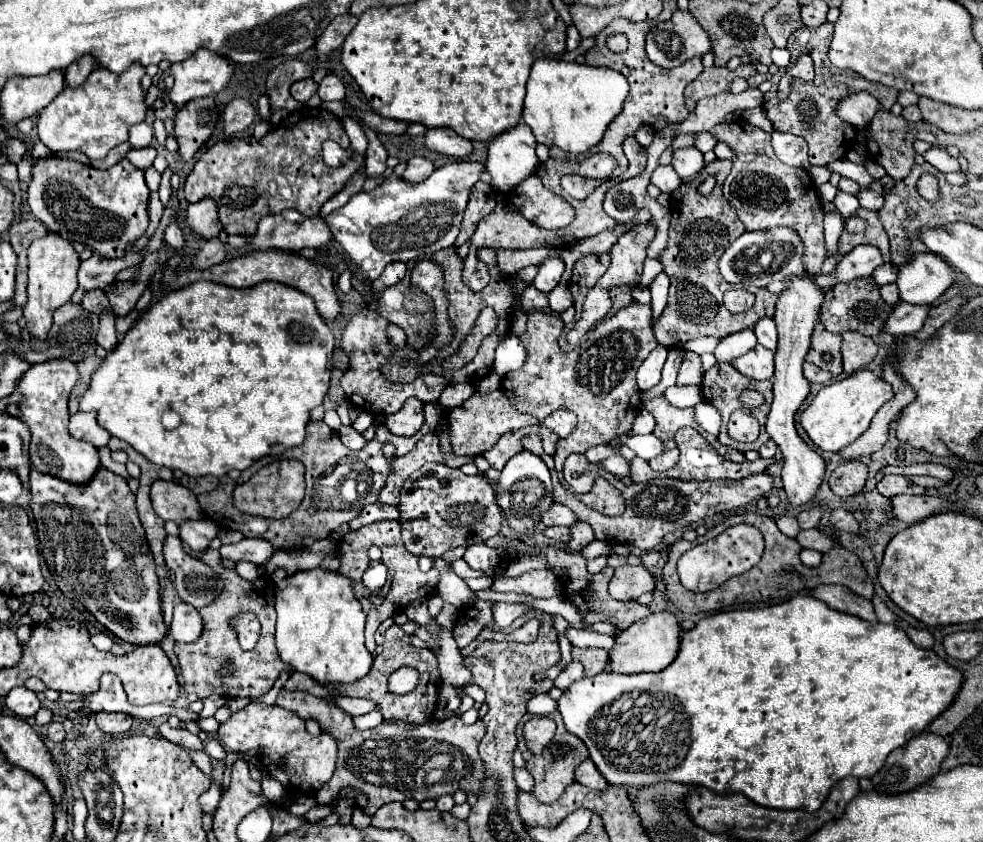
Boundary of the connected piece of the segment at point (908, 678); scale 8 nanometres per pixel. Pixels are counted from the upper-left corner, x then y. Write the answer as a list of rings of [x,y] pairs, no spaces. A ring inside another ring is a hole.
[[[796,595],[780,605],[764,609],[742,609],[708,615],[700,619],[694,629],[682,633],[680,651],[666,669],[640,675],[618,675],[604,671],[594,677],[578,679],[558,699],[558,711],[564,719],[564,727],[586,743],[590,759],[604,775],[608,785],[642,789],[654,783],[672,781],[684,785],[704,785],[714,793],[744,793],[750,801],[772,809],[816,811],[836,781],[848,775],[858,779],[872,777],[884,765],[890,751],[902,747],[906,741],[910,741],[912,735],[922,733],[932,723],[932,717],[936,717],[936,713],[940,713],[940,709],[944,709],[944,705],[956,697],[956,689],[960,689],[960,671],[950,667],[934,651],[916,647],[904,629],[884,623],[872,625],[860,617],[834,611],[812,595]]]

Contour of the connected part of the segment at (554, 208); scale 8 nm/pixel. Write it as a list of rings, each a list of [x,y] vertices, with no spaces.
[[[530,175],[512,191],[512,203],[530,223],[542,229],[562,229],[574,217],[572,205],[548,191],[538,175]]]

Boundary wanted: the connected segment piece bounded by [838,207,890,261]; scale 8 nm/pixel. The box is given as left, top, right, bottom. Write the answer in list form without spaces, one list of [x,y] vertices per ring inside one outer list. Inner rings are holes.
[[[860,207],[852,217],[848,217],[844,221],[844,231],[840,235],[838,249],[842,255],[846,255],[848,251],[852,251],[856,245],[862,245],[862,243],[870,243],[870,245],[880,247],[880,251],[884,253],[884,259],[890,261],[888,235],[880,223],[878,213]]]

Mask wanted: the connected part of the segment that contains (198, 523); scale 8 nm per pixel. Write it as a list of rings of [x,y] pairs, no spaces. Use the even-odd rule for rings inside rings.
[[[188,519],[180,523],[180,539],[192,547],[192,551],[204,551],[210,543],[210,539],[216,537],[218,525],[214,521],[204,521],[204,519]]]

